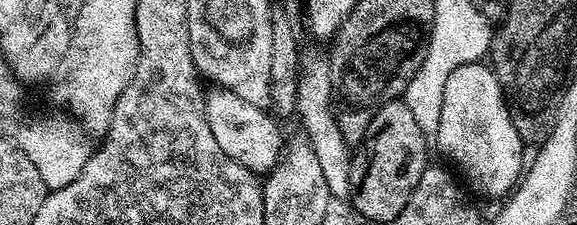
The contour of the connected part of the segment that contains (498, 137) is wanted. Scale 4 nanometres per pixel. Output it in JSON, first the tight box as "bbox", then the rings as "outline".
{"bbox":[434,62,526,199],"outline":[[[471,62],[450,72],[446,92],[442,92],[442,116],[438,120],[434,146],[454,165],[460,166],[463,181],[484,198],[503,199],[512,193],[522,177],[522,152],[526,143],[518,136],[508,107],[504,89],[491,65]]]}

